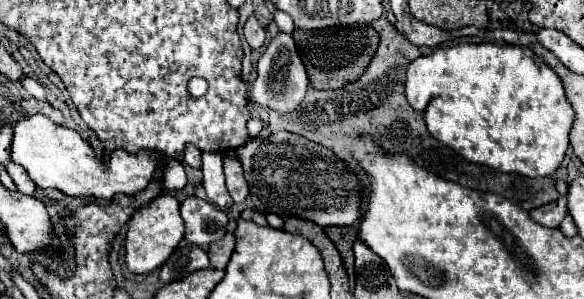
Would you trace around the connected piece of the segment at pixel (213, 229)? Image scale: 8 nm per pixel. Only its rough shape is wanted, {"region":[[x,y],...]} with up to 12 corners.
{"region":[[197,197],[181,203],[185,239],[209,245],[227,233],[223,209]]}

